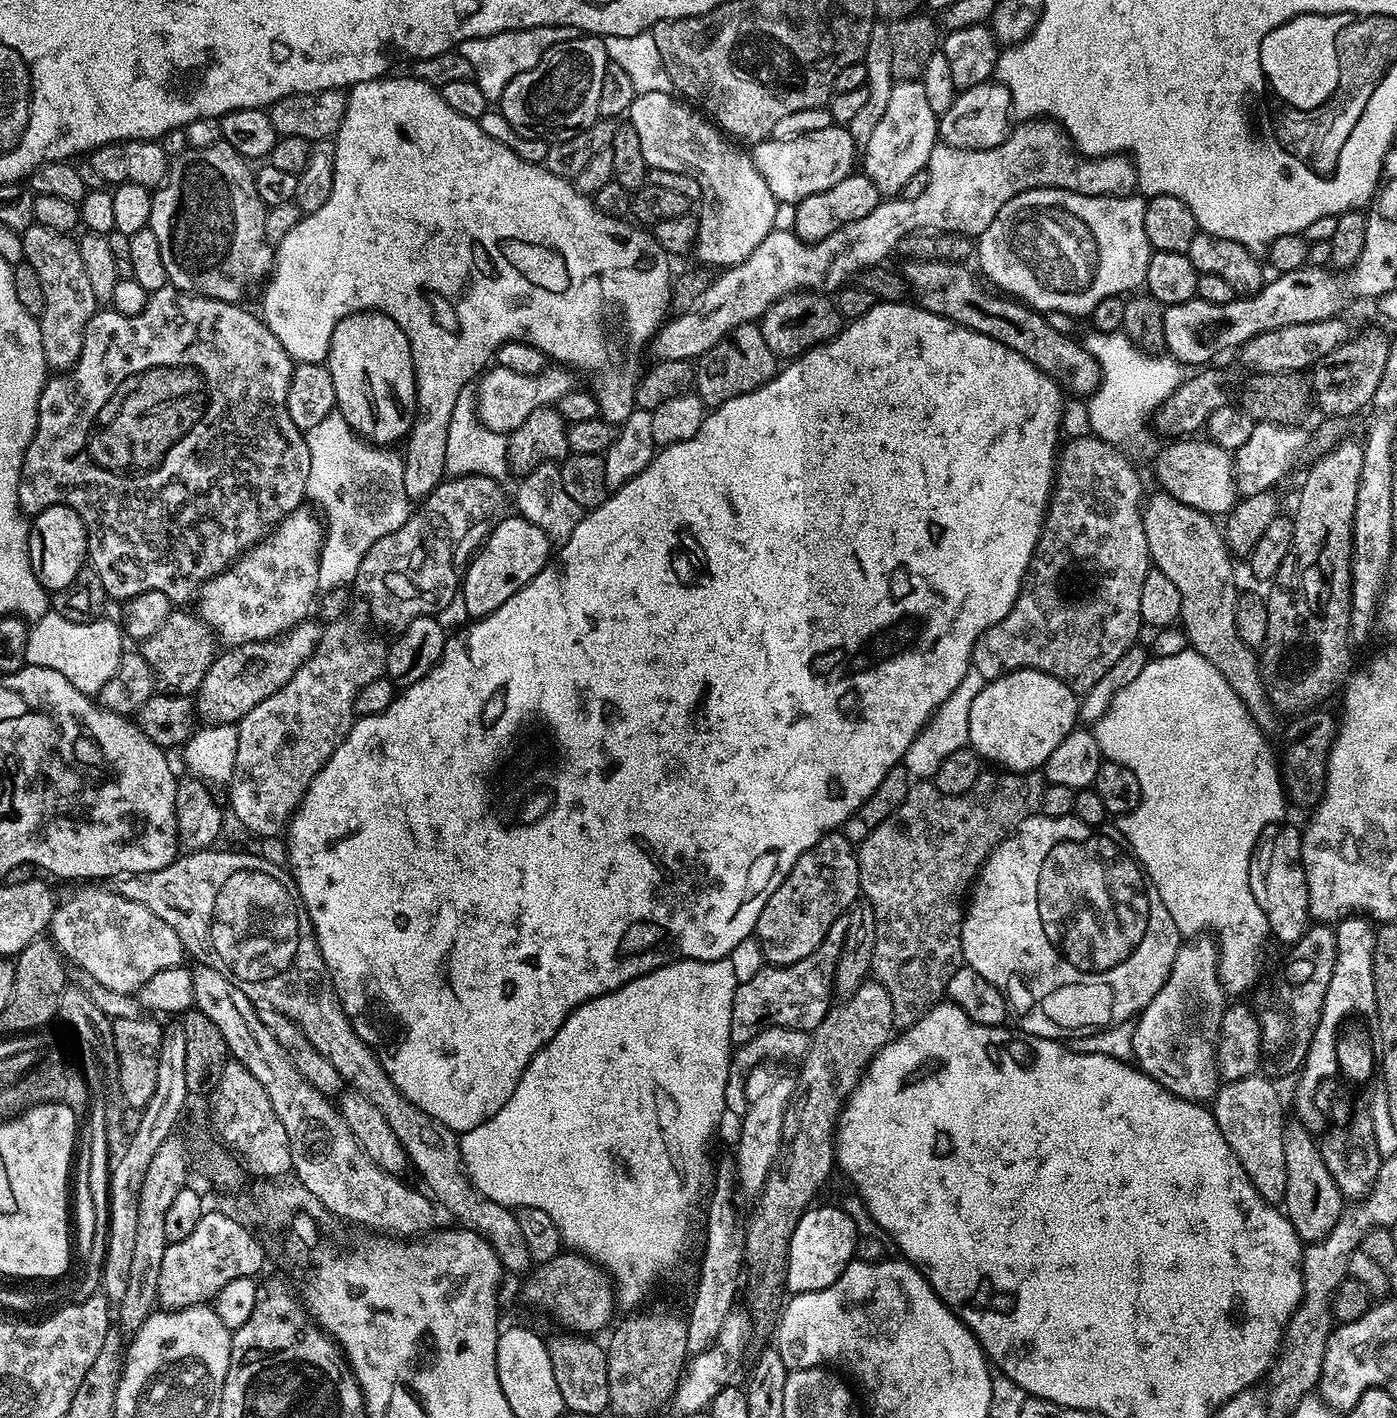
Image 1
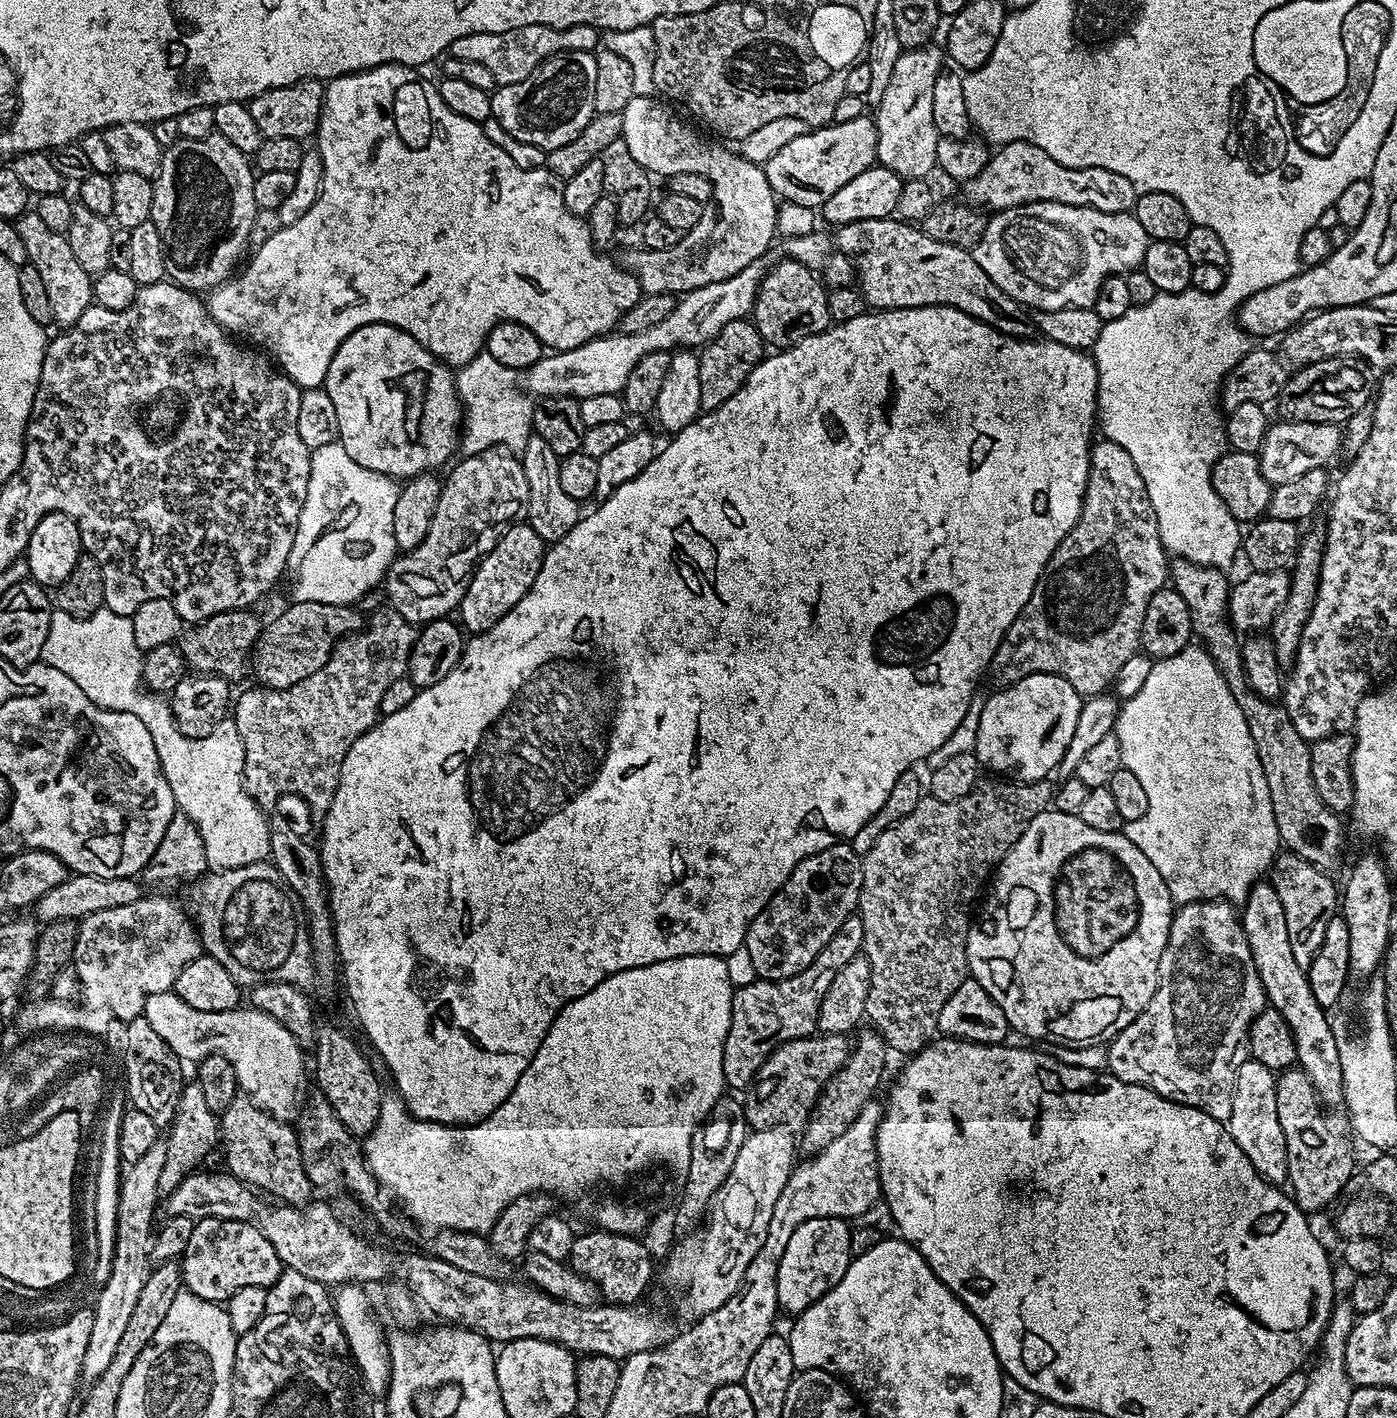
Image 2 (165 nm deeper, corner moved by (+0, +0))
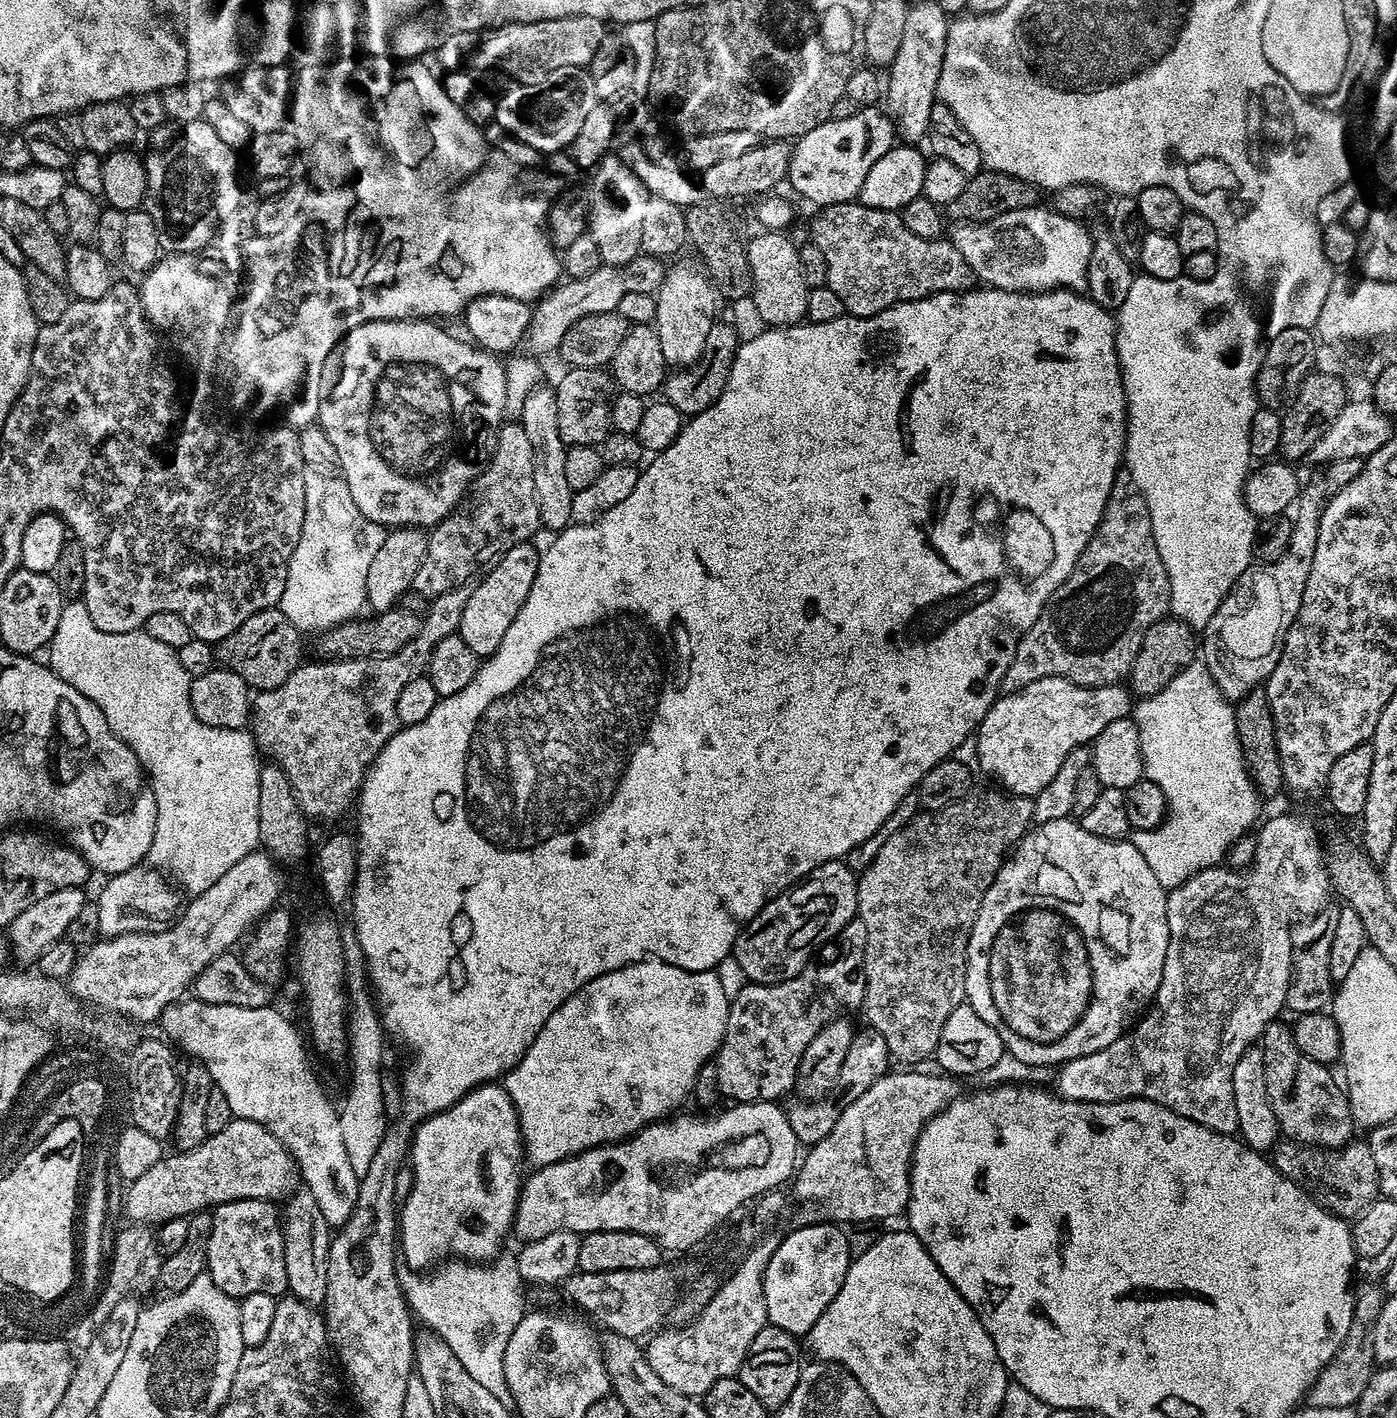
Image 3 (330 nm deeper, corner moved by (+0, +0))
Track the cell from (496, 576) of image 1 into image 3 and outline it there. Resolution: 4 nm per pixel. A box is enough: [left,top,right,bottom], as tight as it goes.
[459,542,541,658]

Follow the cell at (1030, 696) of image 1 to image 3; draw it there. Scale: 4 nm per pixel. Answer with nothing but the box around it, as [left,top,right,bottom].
[976,675,1134,796]

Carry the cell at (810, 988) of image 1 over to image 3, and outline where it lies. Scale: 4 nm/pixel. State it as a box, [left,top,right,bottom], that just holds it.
[714,918,868,1104]

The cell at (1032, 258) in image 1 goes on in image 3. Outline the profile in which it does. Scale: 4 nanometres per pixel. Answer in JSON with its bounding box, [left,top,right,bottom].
[950,207,1092,292]

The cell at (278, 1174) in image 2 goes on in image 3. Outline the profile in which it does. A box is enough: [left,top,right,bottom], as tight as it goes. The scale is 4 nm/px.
[282,1190,330,1305]

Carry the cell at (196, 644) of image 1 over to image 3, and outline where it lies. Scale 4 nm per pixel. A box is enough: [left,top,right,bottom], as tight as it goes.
[214,607,300,692]

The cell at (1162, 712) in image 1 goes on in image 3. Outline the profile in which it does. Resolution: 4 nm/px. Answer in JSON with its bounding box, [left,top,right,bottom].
[1130,663,1262,890]

